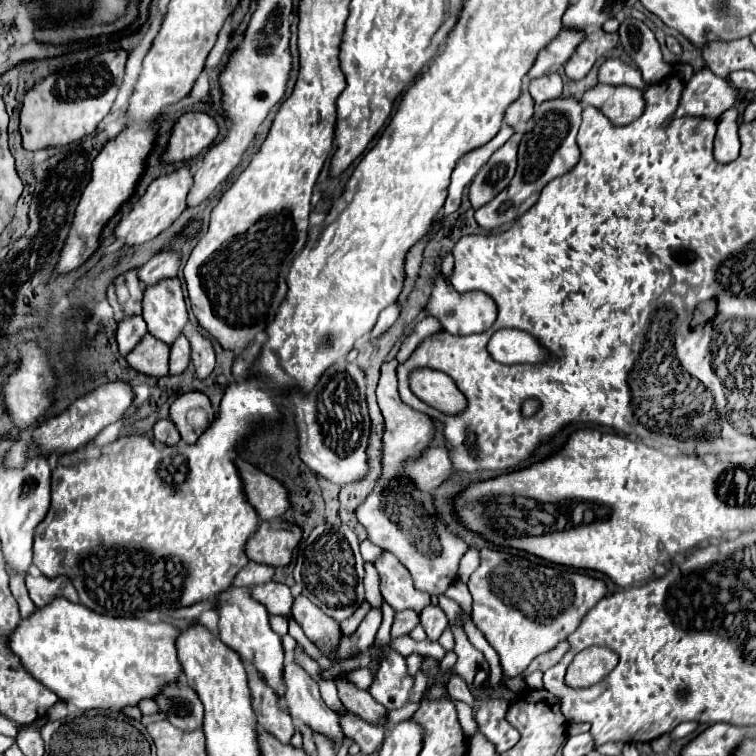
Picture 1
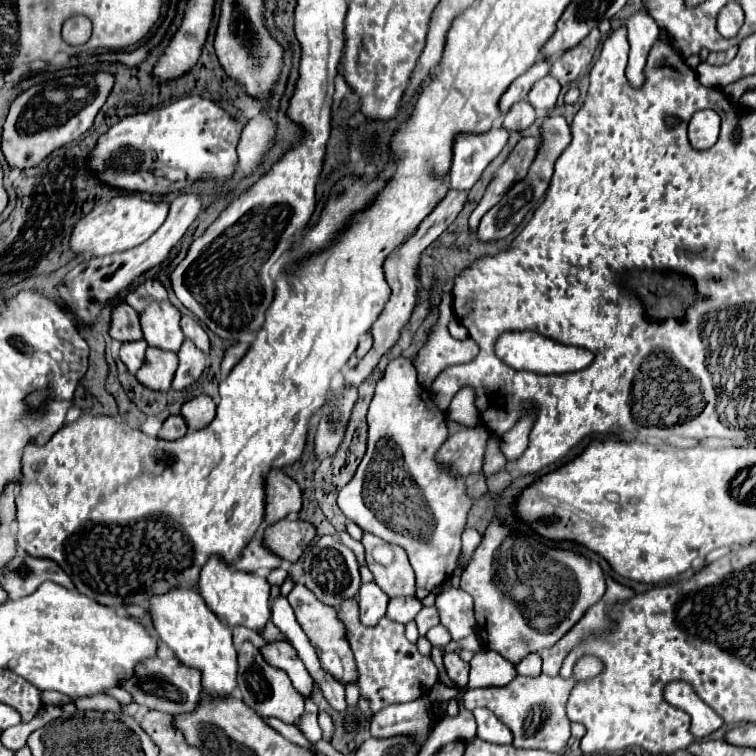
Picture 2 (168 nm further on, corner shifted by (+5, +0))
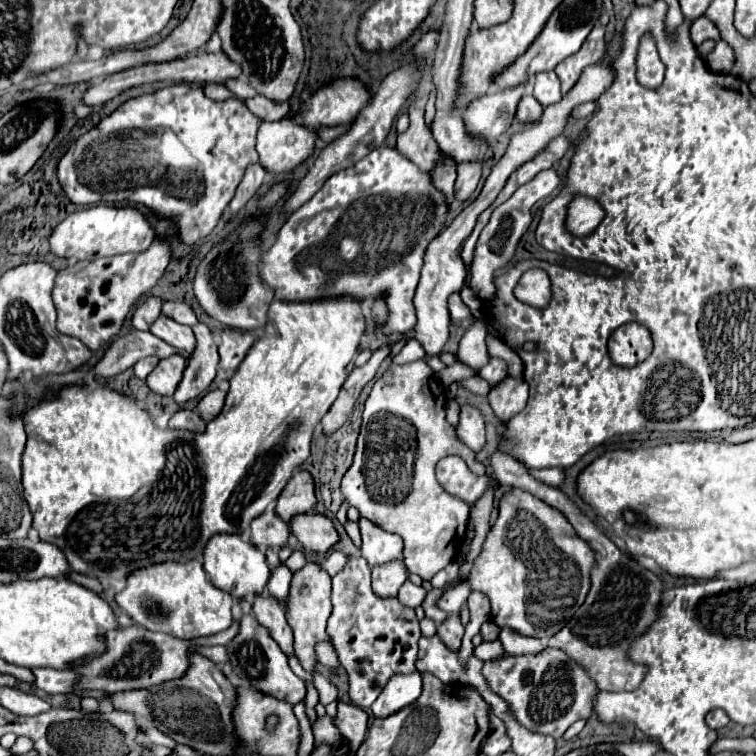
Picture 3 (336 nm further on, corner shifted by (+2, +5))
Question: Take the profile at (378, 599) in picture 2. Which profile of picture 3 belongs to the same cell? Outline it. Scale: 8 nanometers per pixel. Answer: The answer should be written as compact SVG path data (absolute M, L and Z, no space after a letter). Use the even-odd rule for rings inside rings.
M399 561L373 567L373 591L377 597L397 597L397 591L405 579L407 569Z

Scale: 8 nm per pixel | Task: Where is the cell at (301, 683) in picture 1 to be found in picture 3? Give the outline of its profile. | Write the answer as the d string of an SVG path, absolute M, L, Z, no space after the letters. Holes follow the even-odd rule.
M269 595L255 597L255 601L253 601L253 613L255 613L259 625L265 625L265 629L271 635L271 639L277 641L281 651L287 657L293 657L295 655L293 653L293 633L291 633L291 627L287 623L285 611L279 605L279 601L275 601Z

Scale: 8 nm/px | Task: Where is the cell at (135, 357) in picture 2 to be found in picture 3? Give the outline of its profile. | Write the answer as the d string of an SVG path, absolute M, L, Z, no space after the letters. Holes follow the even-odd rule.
M143 357L143 359L139 359L139 361L133 365L133 373L135 373L139 379L145 379L145 377L155 369L157 363L159 363L157 357Z

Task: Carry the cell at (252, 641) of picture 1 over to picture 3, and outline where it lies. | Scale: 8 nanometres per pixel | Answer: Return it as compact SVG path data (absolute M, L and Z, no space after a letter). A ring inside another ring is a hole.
M215 535L205 547L205 573L209 575L211 583L225 593L231 593L233 599L247 599L265 593L265 585L271 577L271 569L265 561L265 555L253 547L243 535Z

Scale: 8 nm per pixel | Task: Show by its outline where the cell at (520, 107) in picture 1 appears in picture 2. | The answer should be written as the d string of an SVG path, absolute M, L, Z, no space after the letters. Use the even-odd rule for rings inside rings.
M518 102L516 106L512 106L512 110L504 116L502 126L506 130L526 130L528 126L532 126L532 122L536 120L536 112L530 106L530 102Z

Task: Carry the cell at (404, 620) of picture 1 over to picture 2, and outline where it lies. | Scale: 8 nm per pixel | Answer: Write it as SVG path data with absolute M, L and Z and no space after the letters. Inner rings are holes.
M398 596L390 600L386 616L400 624L408 624L410 620L414 620L414 616L420 610L422 610L422 602L416 596Z

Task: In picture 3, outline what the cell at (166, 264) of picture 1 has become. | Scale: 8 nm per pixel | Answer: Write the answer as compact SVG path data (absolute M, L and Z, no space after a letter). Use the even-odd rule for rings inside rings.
M149 295L141 305L135 307L135 313L133 313L133 319L131 319L133 327L135 327L135 329L143 329L143 331L147 331L149 325L159 317L163 303L165 303L165 301L163 301L161 297Z

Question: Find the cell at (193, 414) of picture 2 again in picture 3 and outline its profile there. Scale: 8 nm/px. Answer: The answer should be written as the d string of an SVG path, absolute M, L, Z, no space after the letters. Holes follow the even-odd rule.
M215 389L215 391L209 391L207 395L203 395L195 407L195 411L203 417L203 421L211 421L213 417L219 415L219 411L223 409L223 403L225 403L225 393Z

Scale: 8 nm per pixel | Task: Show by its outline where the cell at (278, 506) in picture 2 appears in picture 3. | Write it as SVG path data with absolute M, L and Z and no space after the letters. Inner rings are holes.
M297 471L291 477L291 481L285 485L285 489L281 491L277 505L275 505L275 513L283 521L289 521L291 517L295 517L299 513L311 511L315 503L317 503L317 499L315 499L313 477L307 471Z

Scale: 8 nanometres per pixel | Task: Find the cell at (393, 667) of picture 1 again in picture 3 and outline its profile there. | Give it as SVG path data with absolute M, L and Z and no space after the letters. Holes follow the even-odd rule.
M363 557L349 559L347 567L333 577L333 613L327 621L327 633L335 645L337 659L341 661L343 669L349 675L349 683L351 683L349 697L357 707L369 709L373 701L379 697L379 693L383 691L383 685L387 685L387 681L395 677L395 673L407 675L417 671L415 657L419 649L417 643L419 643L421 631L419 631L419 621L415 617L415 611L409 607L403 607L397 599L379 599L371 591L371 569Z

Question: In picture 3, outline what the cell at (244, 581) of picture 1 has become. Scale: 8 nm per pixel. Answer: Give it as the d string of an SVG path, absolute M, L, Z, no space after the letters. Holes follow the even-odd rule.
M265 511L251 523L249 541L265 551L265 549L281 549L289 543L289 525L275 517L275 511Z

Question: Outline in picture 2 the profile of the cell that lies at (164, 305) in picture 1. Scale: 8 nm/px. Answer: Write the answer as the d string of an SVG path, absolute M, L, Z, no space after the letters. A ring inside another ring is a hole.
M156 302L140 316L140 326L148 346L178 352L184 334L180 330L180 312L170 302Z

